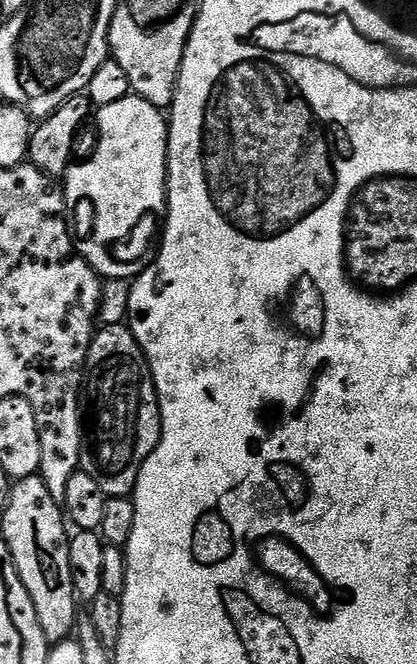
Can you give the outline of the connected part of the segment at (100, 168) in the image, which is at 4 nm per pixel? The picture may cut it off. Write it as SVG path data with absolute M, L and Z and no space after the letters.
M130 94L118 102L110 102L110 106L104 108L104 116L97 116L100 120L100 128L104 128L104 140L100 140L100 156L92 160L92 164L84 164L84 168L75 168L69 164L67 172L62 177L64 190L64 210L66 219L70 225L70 231L74 237L76 253L90 265L102 278L108 276L112 280L125 280L131 282L147 268L153 267L154 253L158 248L158 241L162 236L162 229L166 223L168 211L168 120L161 109L155 108L150 102L146 102L141 96Z

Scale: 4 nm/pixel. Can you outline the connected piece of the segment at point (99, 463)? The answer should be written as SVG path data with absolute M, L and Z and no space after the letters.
M127 323L108 324L92 337L82 385L84 450L80 468L102 486L104 495L131 497L146 458L160 441L160 403L148 359Z

